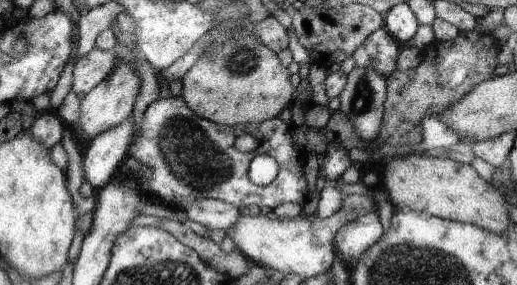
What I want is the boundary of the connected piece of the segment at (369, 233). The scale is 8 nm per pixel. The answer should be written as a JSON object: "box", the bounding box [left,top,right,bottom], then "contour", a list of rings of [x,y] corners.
{"box":[334,210,385,269],"contour":[[[375,210],[360,220],[341,228],[334,242],[334,250],[344,265],[352,269],[373,246],[383,239],[385,230]]]}

